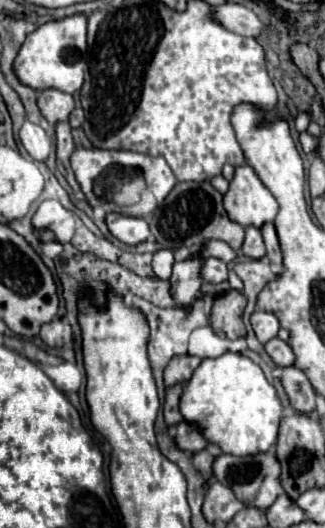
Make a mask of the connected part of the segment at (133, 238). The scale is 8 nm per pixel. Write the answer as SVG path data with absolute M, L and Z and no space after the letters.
M107 214L109 232L127 246L145 242L151 236L149 224L145 220L127 220L123 214Z

